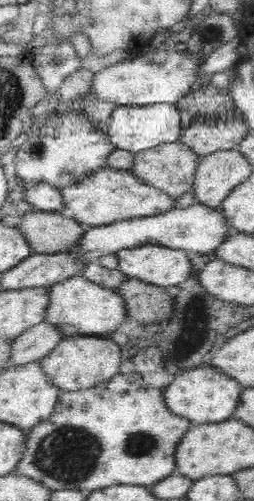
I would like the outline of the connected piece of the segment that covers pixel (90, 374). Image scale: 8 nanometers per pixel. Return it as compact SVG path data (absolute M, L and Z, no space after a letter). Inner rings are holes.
M75 335L66 336L43 362L46 374L62 390L89 389L98 383L105 383L120 373L120 364L124 360L123 349L112 339L105 336Z

